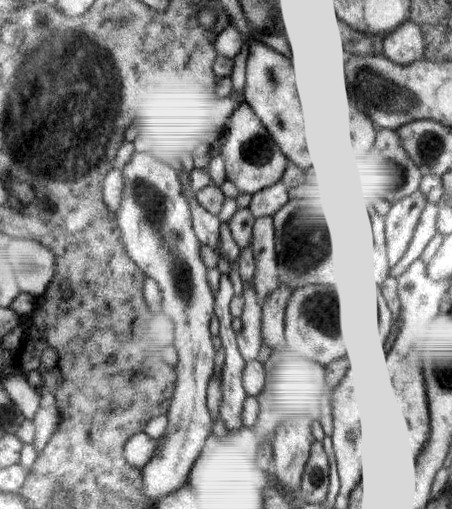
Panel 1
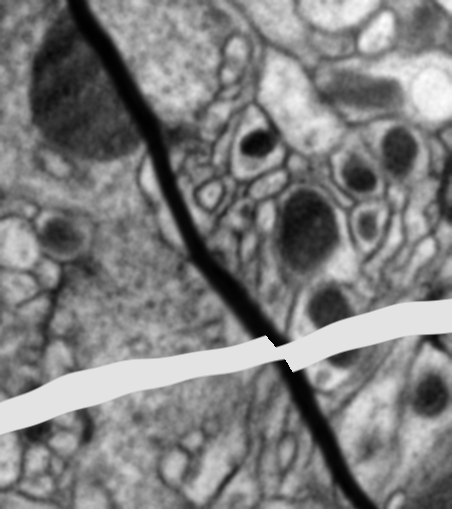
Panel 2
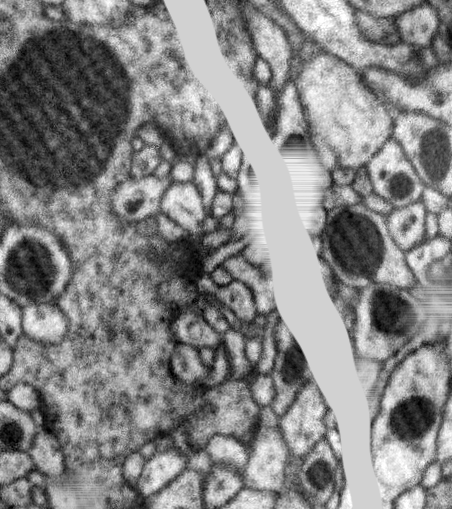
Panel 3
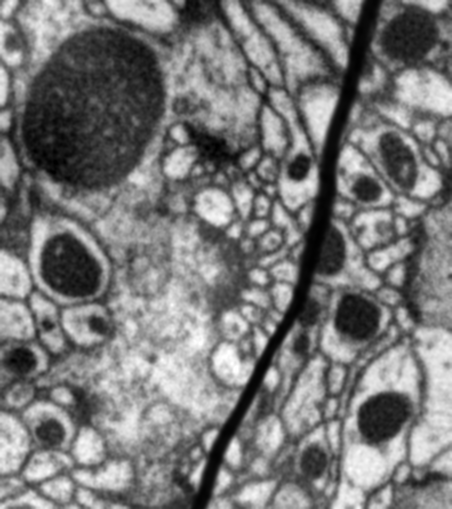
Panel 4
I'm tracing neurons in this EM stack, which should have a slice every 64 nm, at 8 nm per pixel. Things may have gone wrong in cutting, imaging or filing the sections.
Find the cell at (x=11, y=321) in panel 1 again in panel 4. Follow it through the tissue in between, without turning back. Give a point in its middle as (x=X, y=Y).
(x=10, y=320)

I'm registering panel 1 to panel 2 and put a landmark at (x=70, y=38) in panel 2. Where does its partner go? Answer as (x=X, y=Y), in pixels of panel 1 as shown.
(x=36, y=71)

